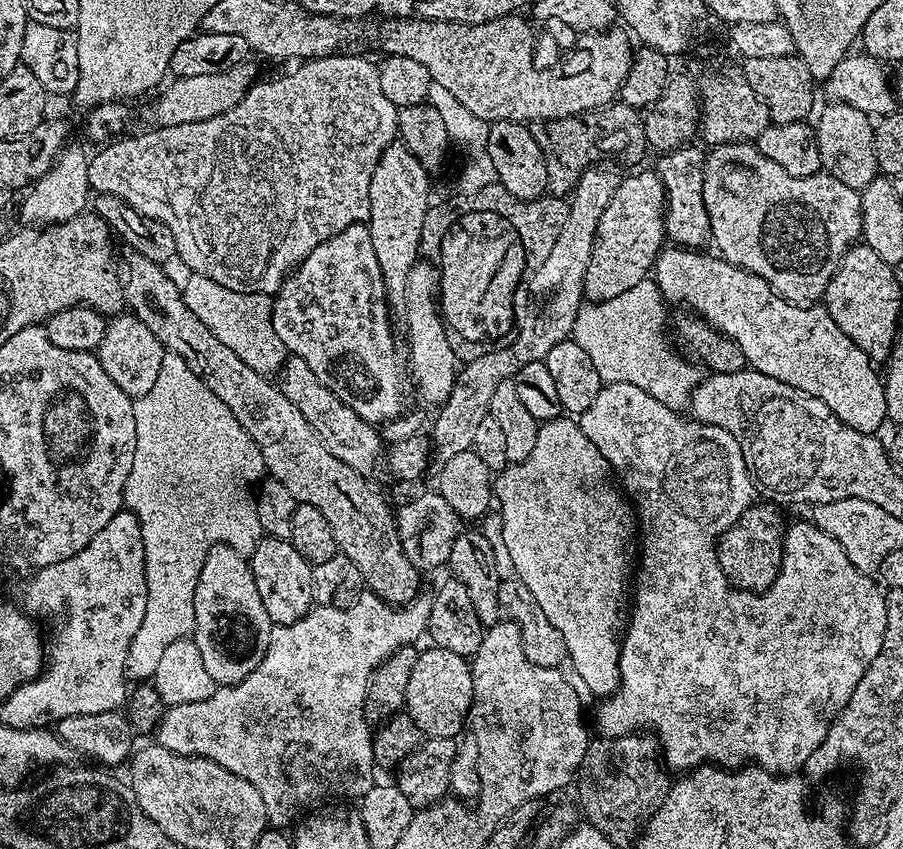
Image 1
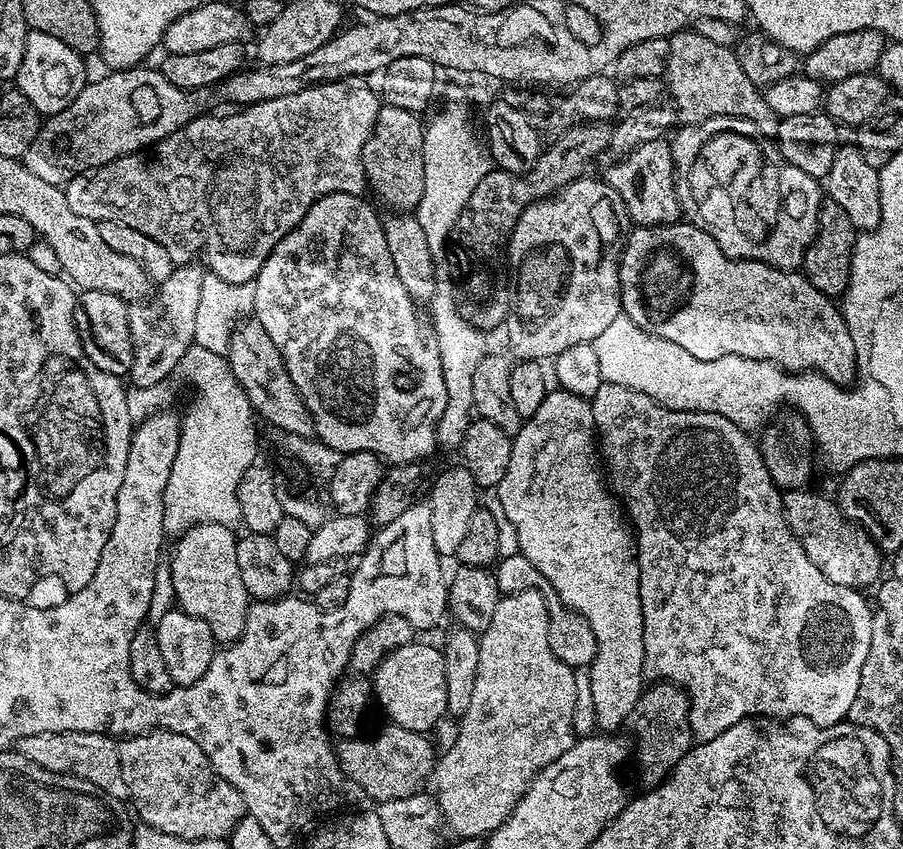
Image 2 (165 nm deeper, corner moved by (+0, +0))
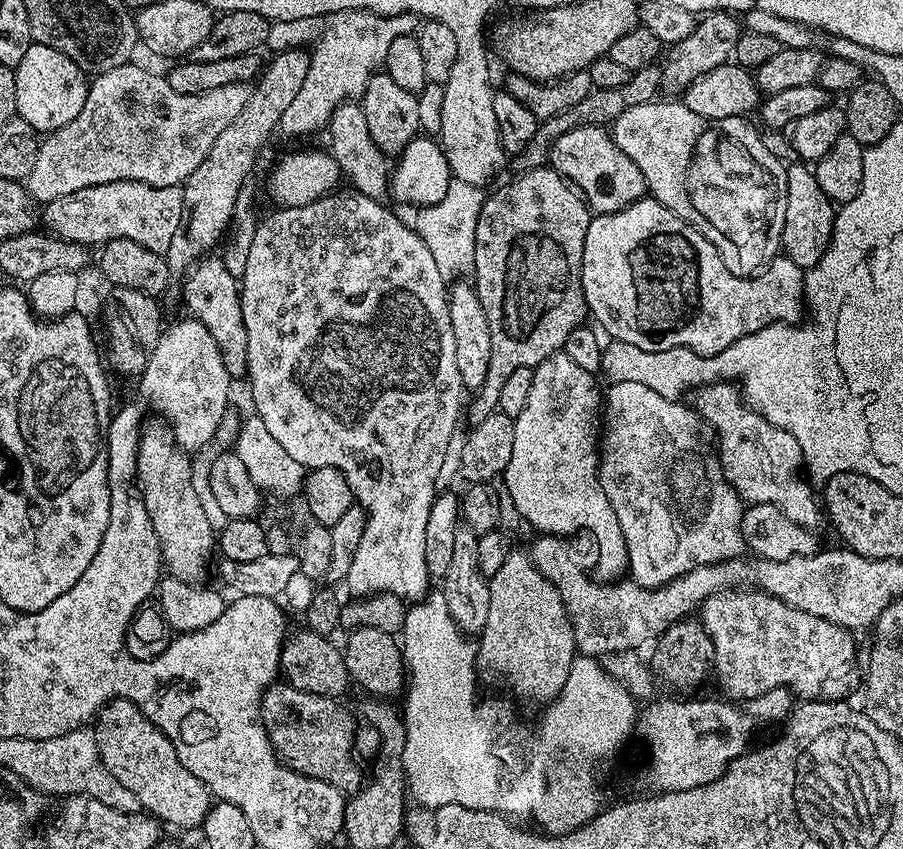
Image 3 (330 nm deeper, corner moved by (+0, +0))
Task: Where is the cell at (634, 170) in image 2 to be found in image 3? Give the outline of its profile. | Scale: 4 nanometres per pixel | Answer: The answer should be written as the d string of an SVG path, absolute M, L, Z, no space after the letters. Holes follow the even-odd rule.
M584 124L562 134L562 138L558 138L558 142L554 142L548 151L548 164L583 196L593 213L620 212L636 200L645 199L642 170L638 170L638 166L622 154L607 127Z

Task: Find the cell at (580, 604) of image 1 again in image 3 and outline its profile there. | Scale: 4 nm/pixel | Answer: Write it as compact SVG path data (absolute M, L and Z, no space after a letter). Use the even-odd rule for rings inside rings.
M564 351L554 353L550 358L546 358L542 363L532 369L534 382L530 386L530 395L526 402L526 410L522 414L515 416L514 426L514 454L510 454L510 466L506 466L502 482L510 495L514 498L518 514L521 515L523 523L540 534L549 536L571 537L571 532L589 532L596 539L596 572L595 579L601 582L615 582L628 572L628 551L626 550L626 538L622 534L622 526L618 526L618 514L614 514L614 506L610 506L610 498L606 498L606 490L602 490L600 481L600 438L602 435L602 388L596 385L597 377L593 373L582 370L582 366L575 365L574 361L566 355Z

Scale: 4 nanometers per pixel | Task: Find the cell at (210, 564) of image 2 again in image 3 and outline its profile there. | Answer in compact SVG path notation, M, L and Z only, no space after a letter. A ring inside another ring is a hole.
M156 420L149 424L147 421L140 434L136 483L142 489L146 514L150 514L154 534L160 543L163 567L178 578L200 582L208 572L207 564L212 552L214 556L214 525L206 518L206 510L202 510L202 502L194 490L193 457L177 444L171 427Z

